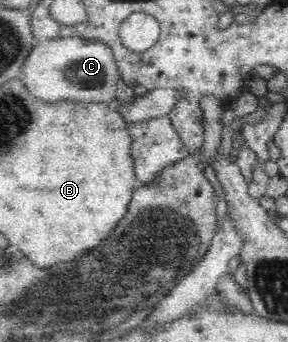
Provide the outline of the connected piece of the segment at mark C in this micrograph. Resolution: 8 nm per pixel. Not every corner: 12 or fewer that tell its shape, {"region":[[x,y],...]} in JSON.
{"region":[[38,38],[21,77],[43,101],[114,104],[107,44]]}

